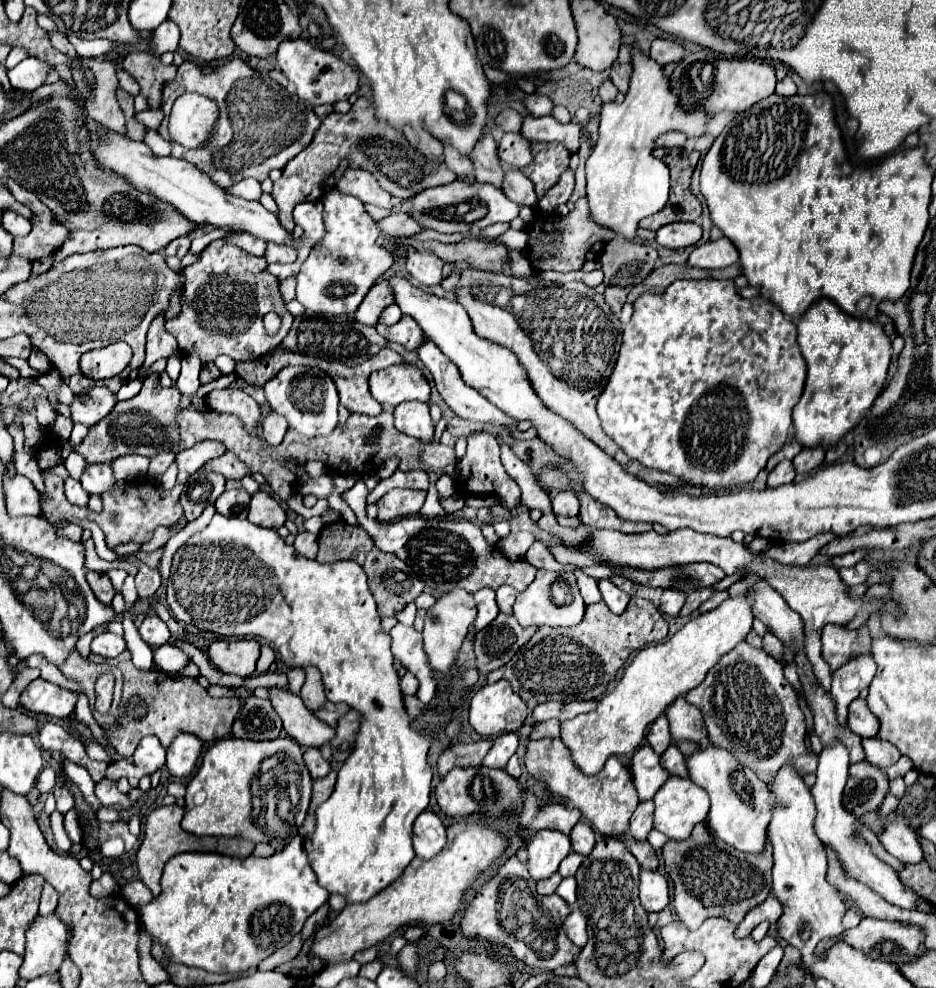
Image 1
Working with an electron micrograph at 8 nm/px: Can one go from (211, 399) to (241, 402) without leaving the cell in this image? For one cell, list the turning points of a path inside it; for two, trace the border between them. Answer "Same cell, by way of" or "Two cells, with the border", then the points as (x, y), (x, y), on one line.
Same cell, by way of (228, 407)

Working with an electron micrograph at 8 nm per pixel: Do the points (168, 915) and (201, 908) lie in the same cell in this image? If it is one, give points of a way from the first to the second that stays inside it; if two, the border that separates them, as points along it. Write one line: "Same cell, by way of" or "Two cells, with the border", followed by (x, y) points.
Same cell, by way of (176, 913), (184, 923)

